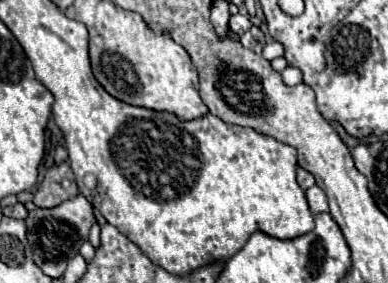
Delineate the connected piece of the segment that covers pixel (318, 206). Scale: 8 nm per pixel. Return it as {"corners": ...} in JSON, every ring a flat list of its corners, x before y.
{"corners":[[317,185,309,187,309,189,305,191,305,195,307,195,307,201,309,201,309,207,311,207,311,213,313,213,313,215,323,213,323,211,329,211,327,195,325,195]]}

